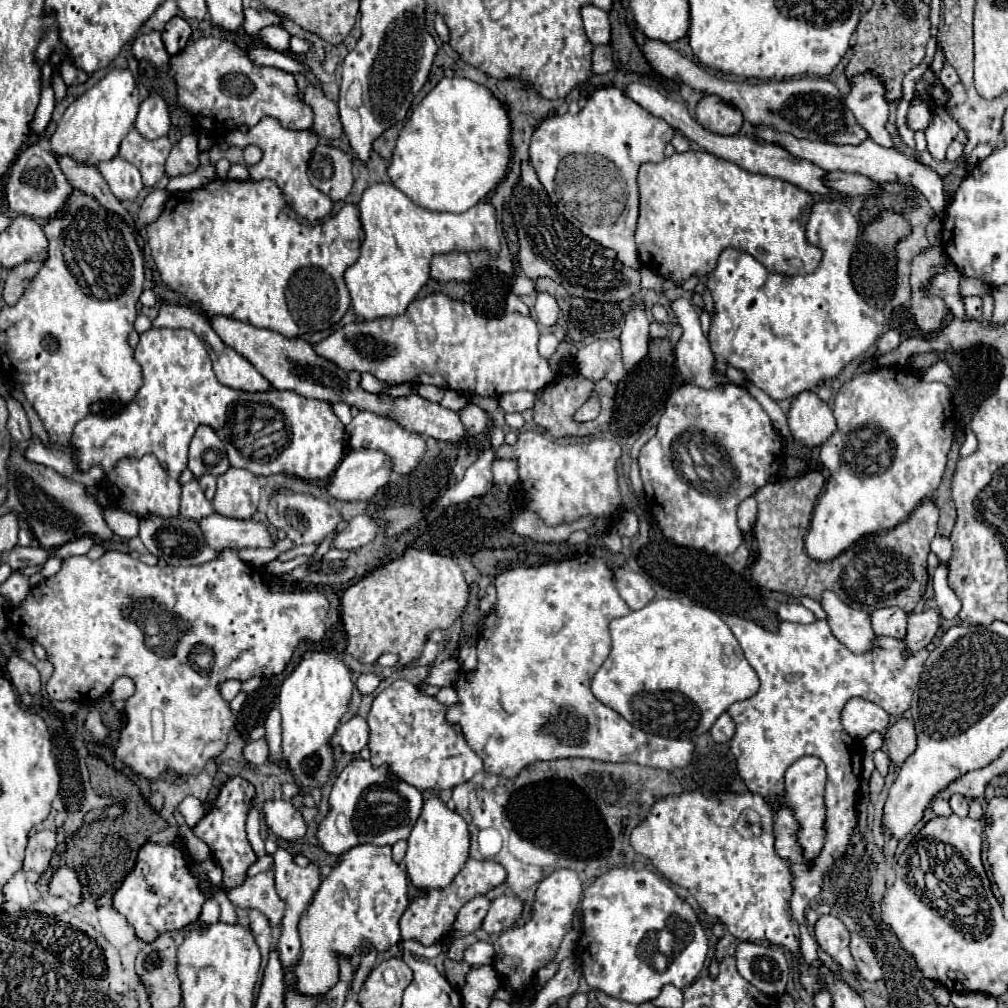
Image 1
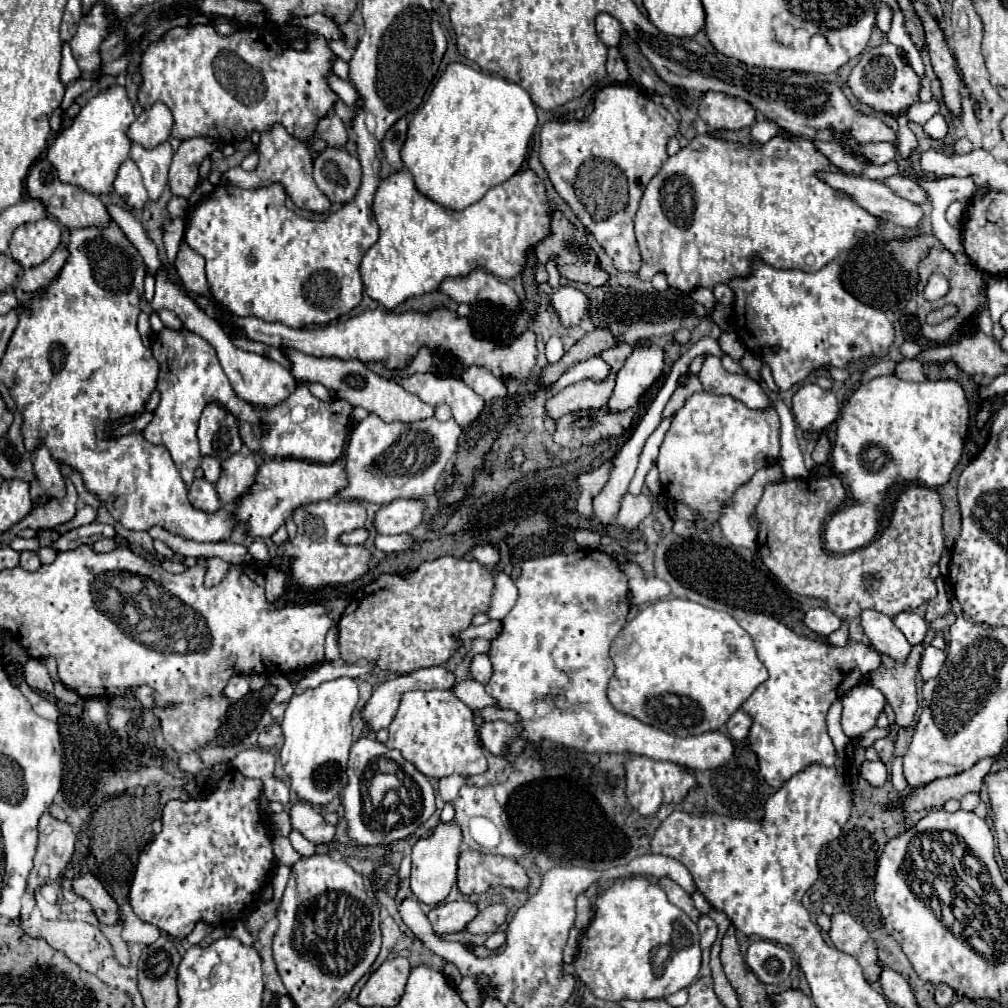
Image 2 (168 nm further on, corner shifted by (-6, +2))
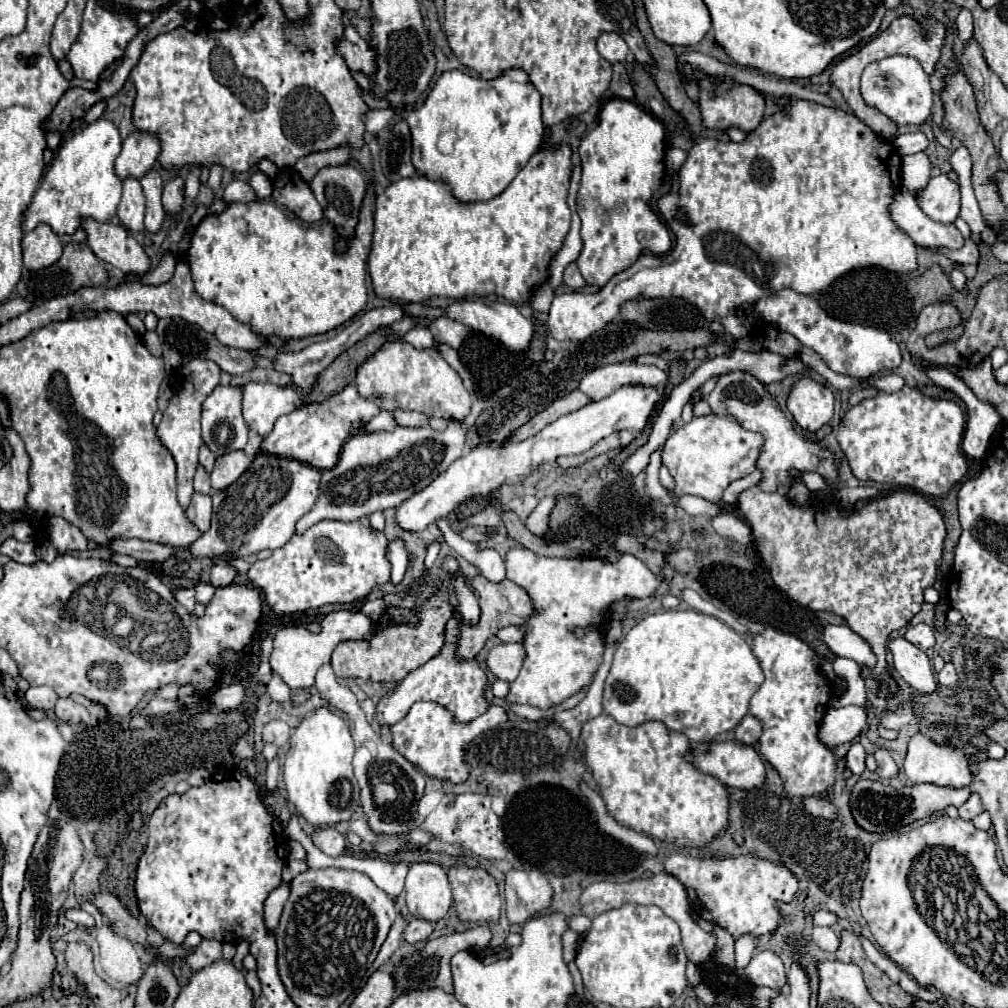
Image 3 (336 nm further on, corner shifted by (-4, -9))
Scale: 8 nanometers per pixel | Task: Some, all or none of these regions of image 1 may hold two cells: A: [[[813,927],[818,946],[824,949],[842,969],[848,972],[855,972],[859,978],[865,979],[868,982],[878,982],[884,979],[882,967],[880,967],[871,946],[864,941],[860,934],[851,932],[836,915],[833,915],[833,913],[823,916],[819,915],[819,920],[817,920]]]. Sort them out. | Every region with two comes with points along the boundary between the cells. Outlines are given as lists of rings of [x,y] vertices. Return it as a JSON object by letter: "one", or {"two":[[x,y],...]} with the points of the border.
{"A":{"two":[[851,932],[848,946],[857,972]]}}

